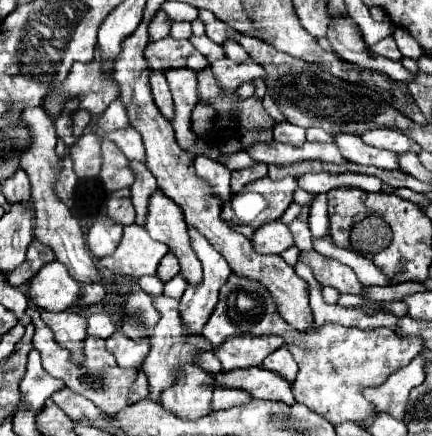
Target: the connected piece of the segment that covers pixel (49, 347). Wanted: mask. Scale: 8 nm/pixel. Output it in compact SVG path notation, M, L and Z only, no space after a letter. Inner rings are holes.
M28 307L28 315L32 315L32 321L34 321L34 315L38 315L38 323L36 323L36 333L34 333L32 345L40 351L40 355L42 355L42 367L44 367L44 369L46 369L52 377L62 379L62 381L66 383L66 387L68 387L68 389L72 389L72 391L76 391L76 393L84 395L86 399L90 399L90 401L92 401L98 409L102 409L102 413L106 413L108 417L110 417L110 415L116 415L120 409L124 409L124 407L128 407L128 405L130 405L130 403L128 403L128 393L130 393L132 383L136 381L138 369L122 369L122 367L118 367L118 365L116 365L114 355L112 355L110 351L106 351L106 347L104 347L104 339L96 339L96 337L88 337L88 339L84 341L84 355L86 355L86 363L84 363L84 365L74 365L74 363L70 361L70 353L68 353L66 349L58 349L58 345L54 343L54 335L52 335L50 327L46 327L46 323L40 319L40 311L38 311L36 307Z

